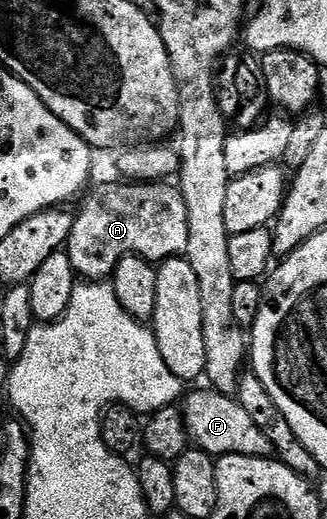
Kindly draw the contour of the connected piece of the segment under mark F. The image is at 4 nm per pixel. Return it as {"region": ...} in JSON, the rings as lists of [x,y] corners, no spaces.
{"region":[[[212,387],[204,388],[195,390],[190,397],[188,394],[183,401],[192,444],[214,459],[225,457],[228,453],[248,457],[269,457],[273,448],[267,435],[263,435],[263,430],[254,423],[251,415],[243,411],[236,396],[221,393]]]}

